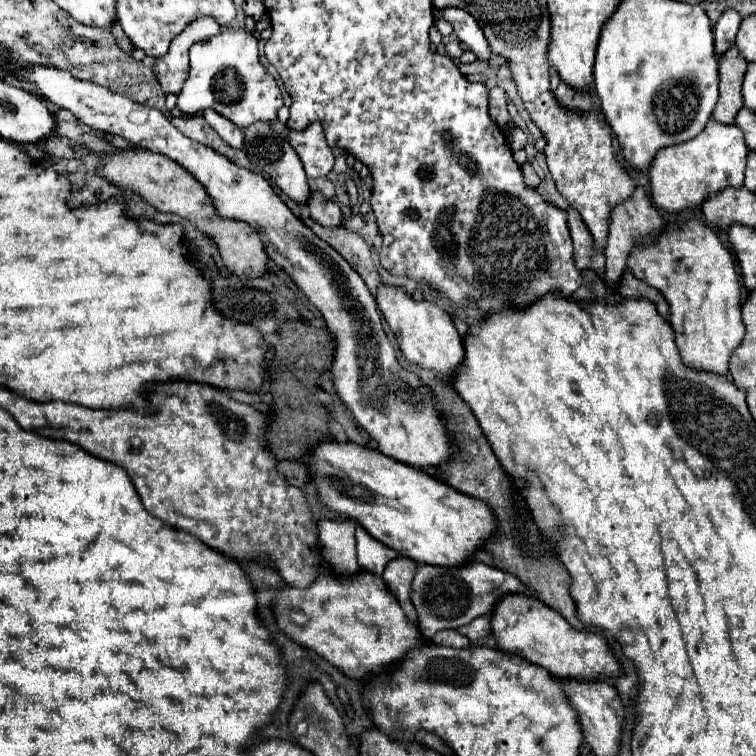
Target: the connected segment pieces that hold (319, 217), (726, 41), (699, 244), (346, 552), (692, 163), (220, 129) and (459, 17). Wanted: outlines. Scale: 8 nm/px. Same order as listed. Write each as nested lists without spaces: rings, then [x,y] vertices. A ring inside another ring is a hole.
[[[311,194],[307,206],[311,210],[311,218],[317,224],[323,224],[325,228],[335,228],[343,224],[343,212],[333,200],[325,200],[321,194]]]
[[[725,10],[713,30],[717,56],[723,56],[723,52],[727,52],[735,44],[735,36],[737,36],[739,26],[741,26],[741,16],[735,10]]]
[[[699,220],[685,222],[681,228],[669,228],[653,244],[635,248],[635,252],[629,256],[627,266],[635,274],[635,278],[659,290],[667,300],[671,316],[669,322],[675,330],[683,364],[697,372],[715,372],[719,376],[727,376],[731,354],[741,344],[745,326],[741,322],[741,286],[737,280],[735,264],[729,250],[721,244],[717,232],[707,224],[701,224]]]
[[[353,520],[345,522],[319,522],[319,540],[323,544],[323,556],[335,570],[341,572],[359,572],[357,562],[355,527]]]
[[[709,120],[705,130],[695,136],[693,140],[687,140],[687,144],[677,144],[671,148],[663,148],[657,152],[653,166],[649,170],[651,178],[651,198],[657,208],[669,212],[669,214],[681,214],[689,208],[701,206],[709,196],[723,192],[725,188],[741,188],[743,186],[743,174],[745,174],[745,162],[747,162],[747,146],[743,140],[743,132],[735,124],[719,124],[715,120]]]
[[[205,110],[203,112],[205,120],[211,124],[211,128],[231,146],[231,148],[243,148],[243,132],[241,128],[237,128],[231,120],[219,116],[215,110]]]
[[[445,8],[445,10],[435,10],[435,16],[443,16],[453,24],[459,42],[463,42],[477,56],[477,60],[489,62],[493,52],[487,44],[487,38],[483,36],[483,30],[479,28],[477,20],[469,12],[461,8]]]

